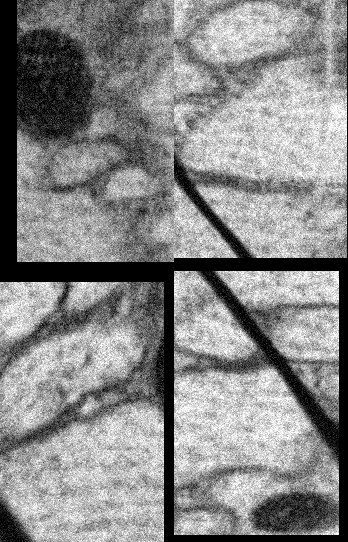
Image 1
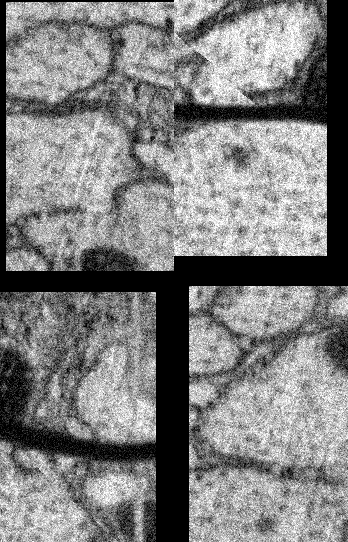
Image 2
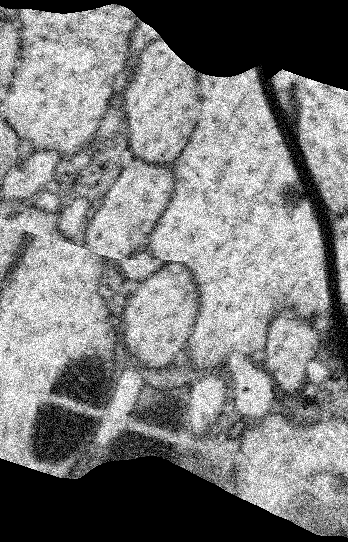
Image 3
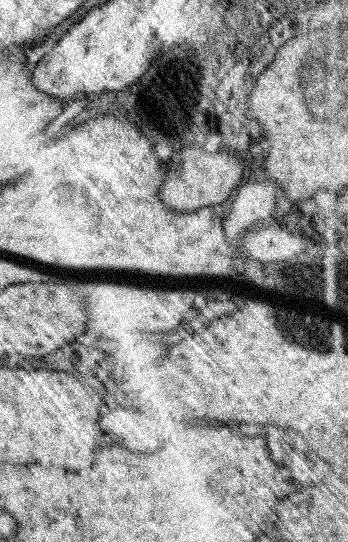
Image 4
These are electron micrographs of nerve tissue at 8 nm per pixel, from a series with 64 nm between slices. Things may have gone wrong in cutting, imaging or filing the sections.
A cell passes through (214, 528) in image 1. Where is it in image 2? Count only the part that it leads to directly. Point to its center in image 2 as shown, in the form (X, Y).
(27, 263)

